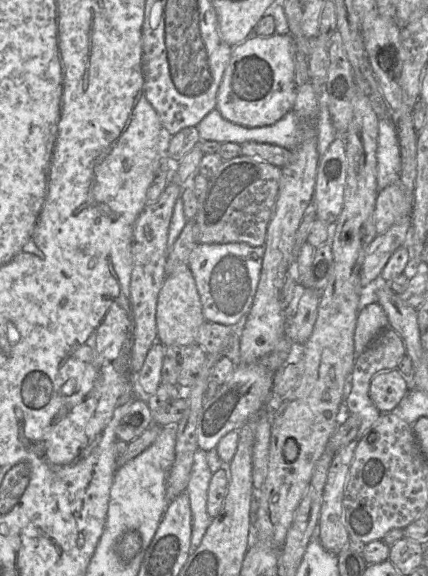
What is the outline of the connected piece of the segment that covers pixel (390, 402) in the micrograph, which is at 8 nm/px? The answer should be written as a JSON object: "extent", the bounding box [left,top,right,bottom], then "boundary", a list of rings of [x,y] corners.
{"extent":[370,369,409,413],"boundary":[[[398,369],[382,371],[370,384],[370,398],[381,413],[392,412],[404,399],[409,383]]]}

